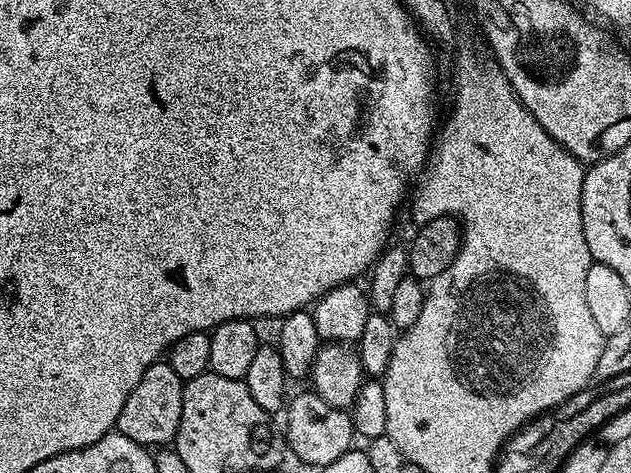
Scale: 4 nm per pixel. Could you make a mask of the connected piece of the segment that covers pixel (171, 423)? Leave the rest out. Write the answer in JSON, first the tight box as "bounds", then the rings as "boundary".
{"bounds":[117,361,183,448],"boundary":[[[156,361],[146,369],[144,376],[140,376],[140,384],[132,388],[128,400],[124,400],[124,408],[120,408],[118,417],[117,433],[128,436],[128,440],[136,440],[136,444],[147,448],[169,447],[178,436],[180,412],[183,408],[182,378],[172,372],[169,361]]]}

